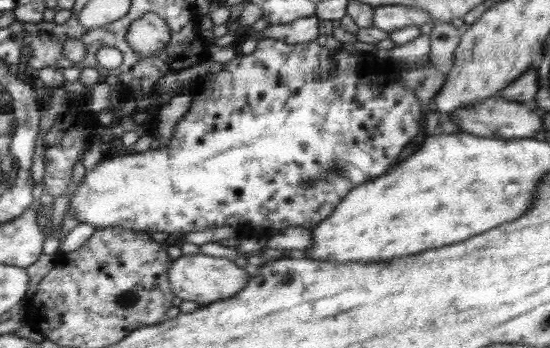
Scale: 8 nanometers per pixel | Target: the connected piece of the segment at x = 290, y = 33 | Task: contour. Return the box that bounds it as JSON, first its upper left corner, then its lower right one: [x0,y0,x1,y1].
[261,16,320,44]

